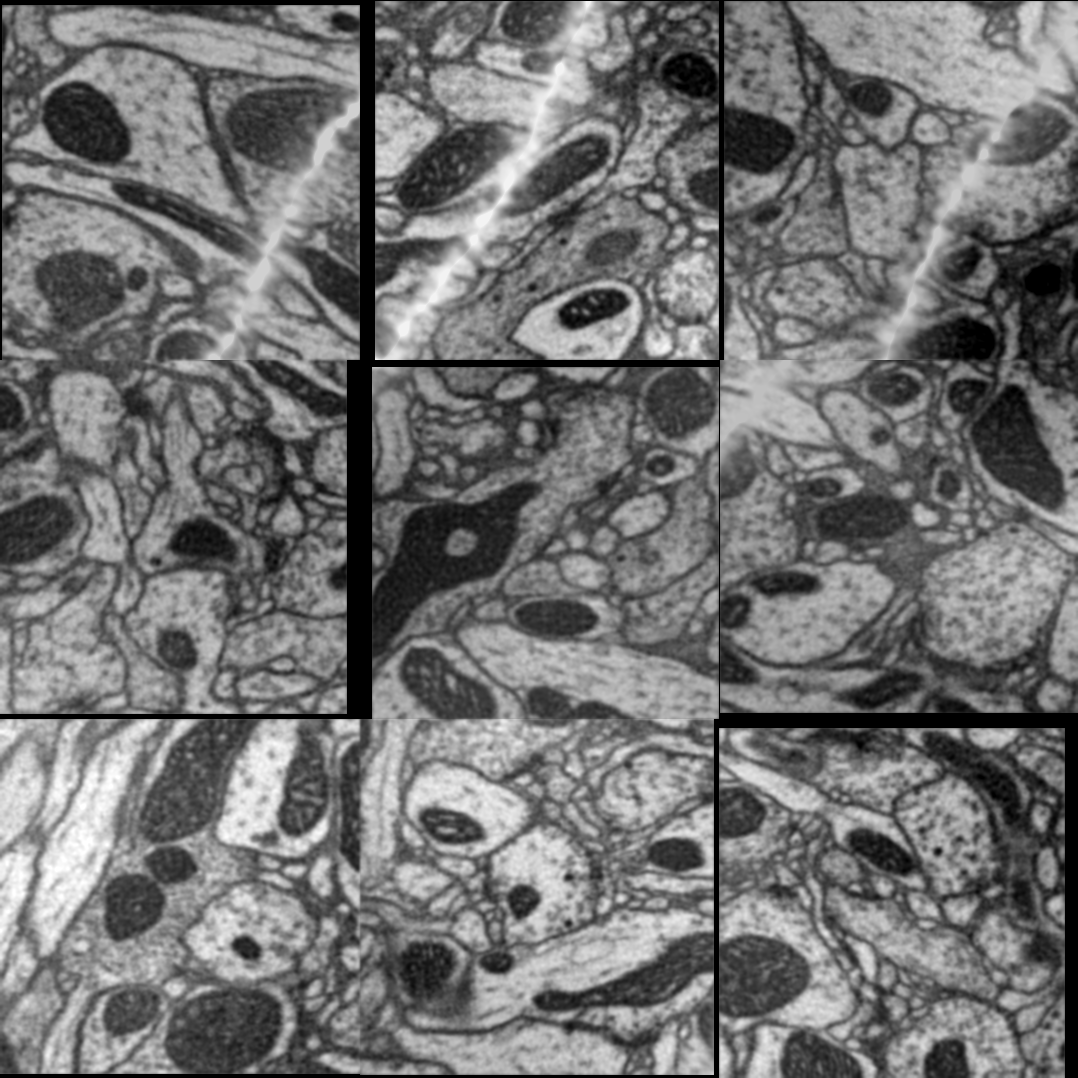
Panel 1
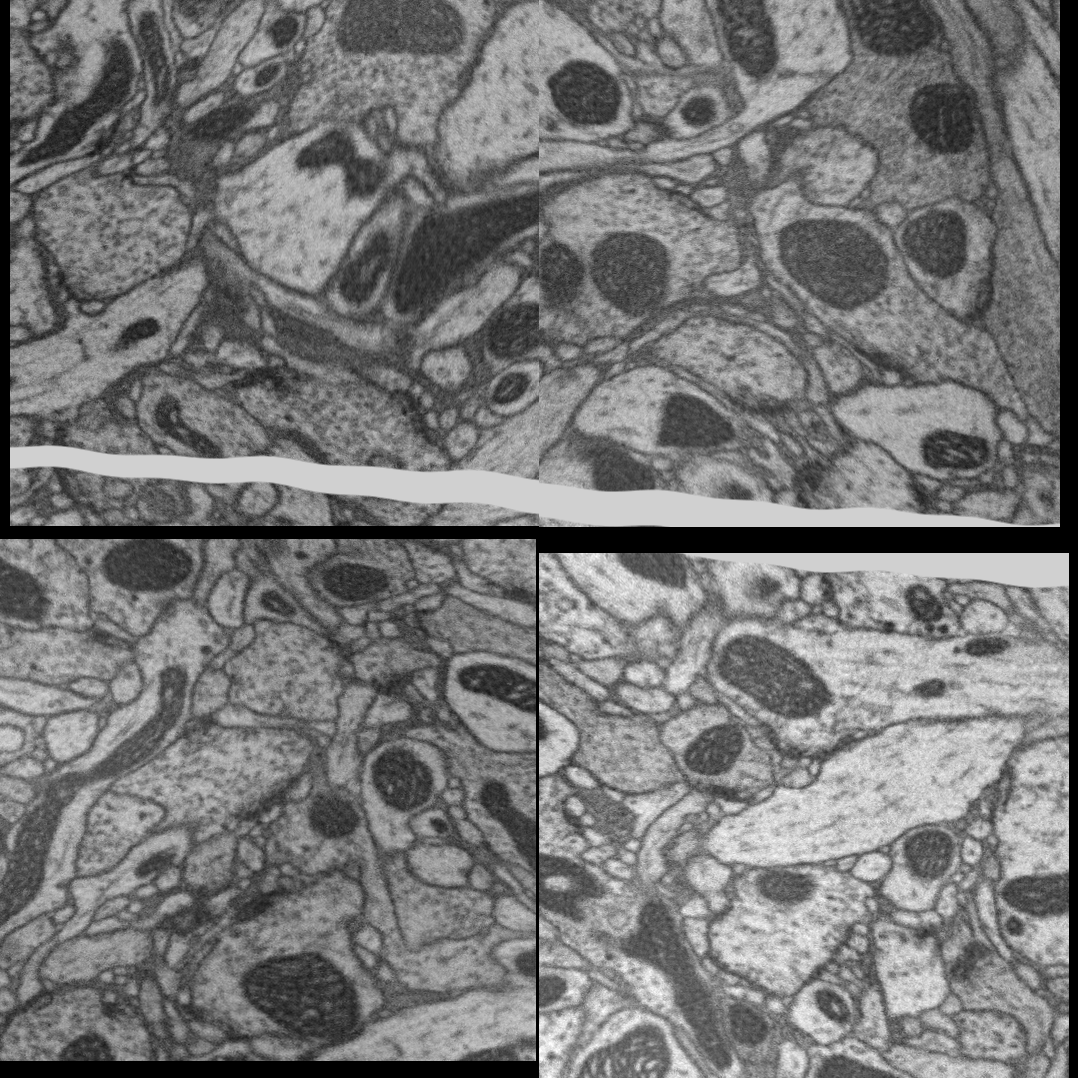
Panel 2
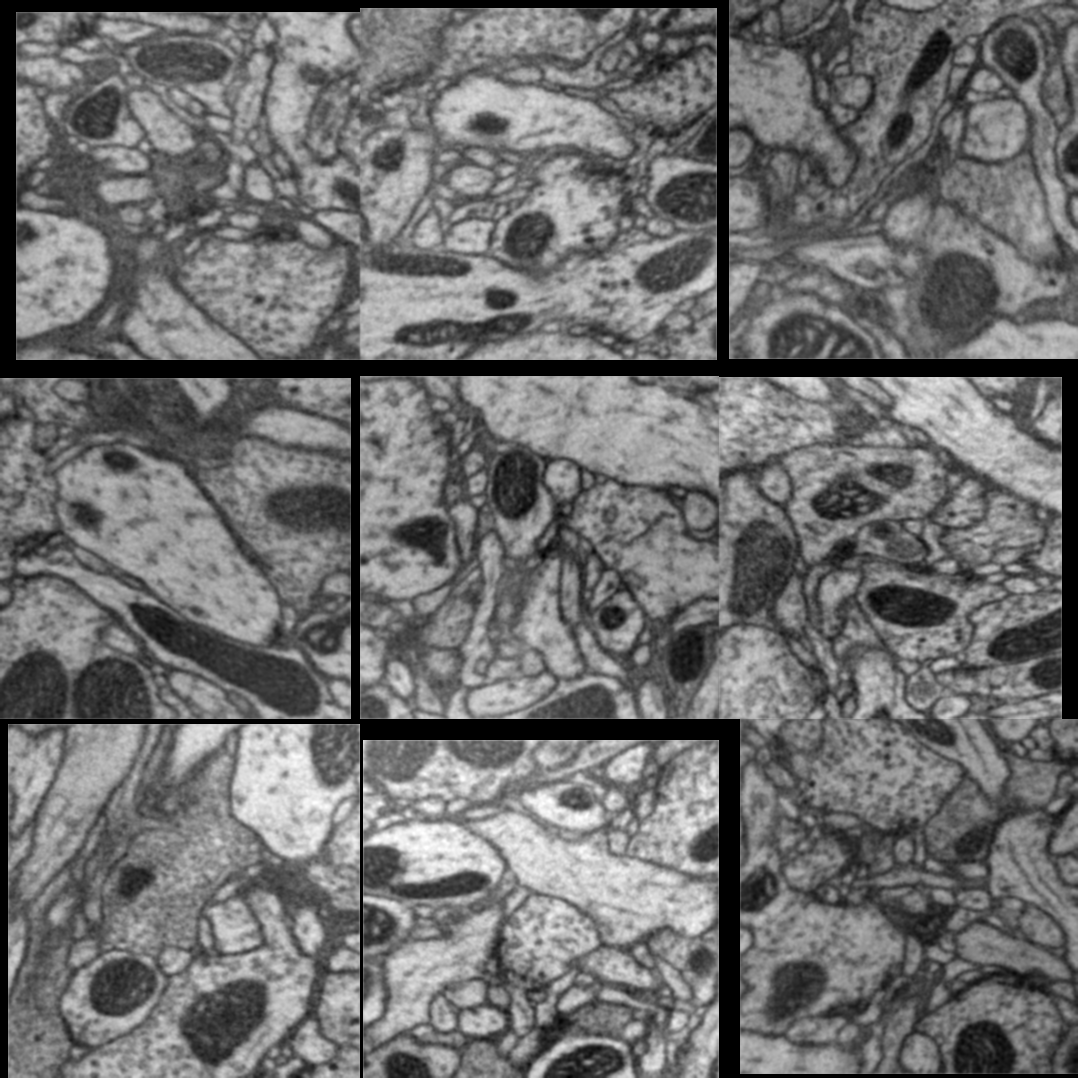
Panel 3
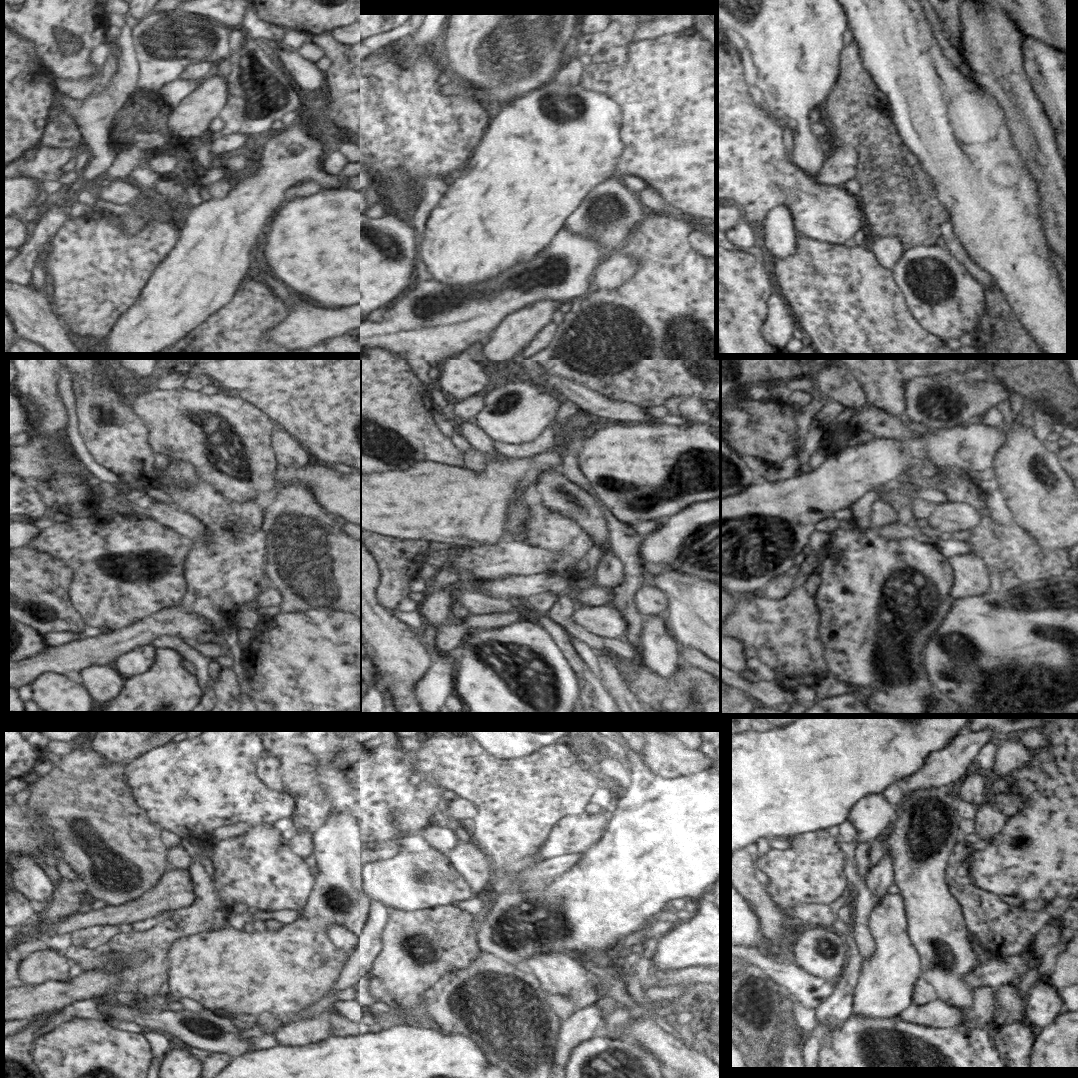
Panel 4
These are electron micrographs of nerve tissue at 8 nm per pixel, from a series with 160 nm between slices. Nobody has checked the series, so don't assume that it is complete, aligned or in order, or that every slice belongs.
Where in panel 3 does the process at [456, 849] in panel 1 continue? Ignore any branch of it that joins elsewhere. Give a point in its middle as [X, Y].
[484, 110]

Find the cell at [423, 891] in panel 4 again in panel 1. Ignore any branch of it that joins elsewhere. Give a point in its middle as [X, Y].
[633, 516]

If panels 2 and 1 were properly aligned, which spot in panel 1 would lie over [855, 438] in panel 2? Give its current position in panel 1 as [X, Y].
[551, 838]

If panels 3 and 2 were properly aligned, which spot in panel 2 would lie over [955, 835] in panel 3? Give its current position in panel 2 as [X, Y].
[112, 852]

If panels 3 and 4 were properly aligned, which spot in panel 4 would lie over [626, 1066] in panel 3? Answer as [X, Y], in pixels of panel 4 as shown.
[461, 659]

